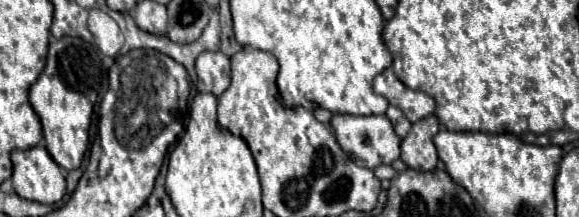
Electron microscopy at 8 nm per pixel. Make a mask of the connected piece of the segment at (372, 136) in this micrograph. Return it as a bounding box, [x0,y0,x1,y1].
[332,115,400,169]

